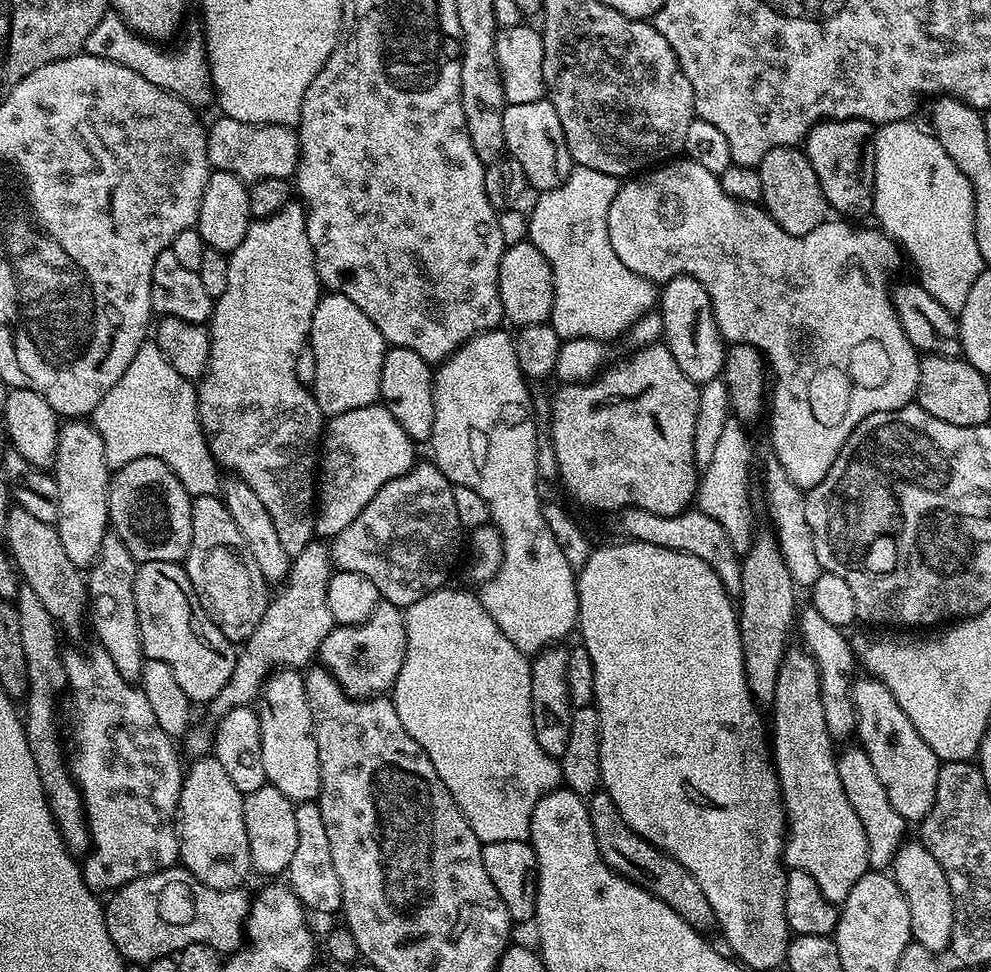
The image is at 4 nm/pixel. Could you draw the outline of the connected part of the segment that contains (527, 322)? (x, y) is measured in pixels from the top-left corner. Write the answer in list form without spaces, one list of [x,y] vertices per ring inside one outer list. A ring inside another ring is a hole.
[[[527,239],[517,244],[507,245],[498,266],[498,290],[502,298],[504,320],[516,324],[517,329],[538,326],[551,321],[554,306],[554,282],[550,262]]]

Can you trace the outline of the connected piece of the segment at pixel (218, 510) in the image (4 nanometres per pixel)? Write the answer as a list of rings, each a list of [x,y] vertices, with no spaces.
[[[219,495],[193,499],[192,541],[182,567],[190,578],[194,594],[198,594],[200,605],[226,639],[243,642],[252,637],[268,609],[270,585],[262,570],[258,570],[258,562],[254,562],[254,554],[250,554],[246,538],[242,538],[238,526],[234,526],[234,518],[230,518],[230,510],[226,510]]]

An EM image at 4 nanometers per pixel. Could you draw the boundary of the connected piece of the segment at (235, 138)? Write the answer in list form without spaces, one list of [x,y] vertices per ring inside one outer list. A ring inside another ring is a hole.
[[[223,114],[207,125],[208,163],[217,172],[229,172],[245,182],[262,178],[282,178],[291,181],[296,175],[296,167],[300,161],[300,137],[295,127],[287,124],[247,124],[238,122],[238,118],[230,118]]]

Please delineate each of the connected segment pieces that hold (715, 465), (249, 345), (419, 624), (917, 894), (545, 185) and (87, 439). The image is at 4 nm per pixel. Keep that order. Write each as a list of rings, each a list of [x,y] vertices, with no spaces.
[[[734,418],[729,419],[726,430],[722,430],[722,438],[711,449],[712,461],[708,464],[708,469],[703,469],[698,480],[696,490],[695,507],[704,512],[730,538],[734,550],[741,554],[747,552],[746,542],[752,542],[754,527],[752,528],[752,504],[748,501],[748,479],[750,473],[746,471],[746,462],[754,462],[754,452],[752,444],[748,441],[749,433],[746,430],[738,430],[734,426]]]
[[[289,202],[283,204],[278,211],[269,216],[262,216],[253,219],[246,230],[246,238],[238,242],[238,246],[228,256],[228,275],[226,281],[226,291],[221,296],[215,297],[214,307],[210,319],[210,358],[208,359],[208,369],[204,371],[204,376],[198,382],[196,388],[196,409],[200,415],[200,425],[204,431],[204,437],[208,443],[210,454],[215,458],[217,465],[221,469],[227,470],[231,475],[238,477],[266,506],[266,511],[270,514],[270,519],[278,529],[278,542],[282,542],[282,550],[290,557],[296,557],[306,549],[308,543],[314,540],[315,532],[315,511],[317,508],[318,493],[318,449],[322,444],[322,429],[326,424],[326,417],[320,411],[316,397],[312,395],[309,385],[303,384],[296,373],[296,363],[298,354],[308,344],[308,331],[312,315],[316,309],[316,304],[322,295],[322,285],[316,273],[316,259],[314,250],[310,246],[310,238],[306,234],[307,212],[304,211],[303,203]]]
[[[443,586],[436,592],[428,593],[419,604],[410,605],[404,612],[406,622],[406,658],[402,662],[402,670],[396,679],[396,687],[390,693],[390,699],[398,710],[398,718],[402,718],[402,726],[406,726],[406,734],[422,746],[424,753],[434,762],[434,770],[438,770],[438,778],[450,790],[454,802],[462,810],[470,830],[480,840],[481,845],[490,842],[518,842],[528,840],[530,822],[532,821],[532,811],[534,806],[548,792],[553,792],[555,788],[561,787],[562,777],[560,774],[560,761],[555,756],[546,754],[542,746],[538,746],[538,738],[534,738],[534,718],[532,717],[532,703],[530,702],[530,678],[532,677],[532,666],[529,657],[506,638],[498,630],[494,618],[486,614],[484,607],[480,605],[479,595],[468,592],[459,592],[451,586]]]
[[[909,839],[898,850],[892,860],[890,874],[898,882],[906,902],[910,906],[910,930],[915,943],[926,946],[926,950],[937,954],[947,953],[952,942],[956,903],[950,890],[950,882],[946,882],[946,870],[938,866],[938,858],[926,850],[919,839]]]
[[[547,98],[538,102],[508,104],[502,114],[502,134],[507,155],[513,156],[518,166],[522,166],[522,174],[526,174],[529,189],[537,193],[549,192],[562,186],[562,182],[566,182],[574,167],[572,155],[566,146],[566,134],[562,134],[562,122],[558,122],[558,110],[554,110],[554,106]]]
[[[72,418],[61,427],[58,434],[58,450],[56,451],[56,462],[54,475],[58,486],[58,518],[56,529],[58,538],[62,538],[62,547],[70,557],[70,562],[80,569],[87,569],[98,558],[102,538],[110,530],[108,523],[108,481],[110,469],[106,462],[106,448],[102,446],[102,438],[98,430],[87,419]]]

